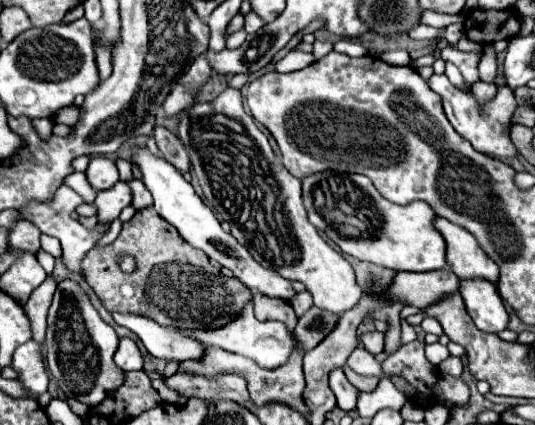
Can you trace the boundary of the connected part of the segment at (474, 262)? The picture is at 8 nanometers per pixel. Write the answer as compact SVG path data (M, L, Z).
M435 218L433 226L441 232L447 248L447 264L455 272L459 280L465 278L483 278L495 282L499 276L497 264L481 252L481 246L473 238L473 234L465 232L463 228L455 226L445 218Z

